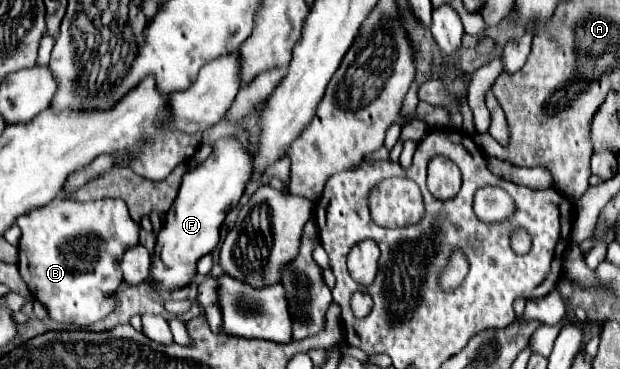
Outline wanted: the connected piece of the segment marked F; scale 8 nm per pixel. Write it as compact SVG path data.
M246 136L240 138L222 138L214 144L214 152L212 156L202 162L198 168L194 168L192 172L186 172L180 184L180 192L172 204L172 208L166 212L164 222L160 232L156 234L156 246L154 246L154 254L152 254L152 266L150 266L150 274L152 274L152 288L156 292L174 292L180 290L188 284L194 282L196 278L196 262L212 252L218 242L220 242L220 226L226 218L226 210L232 210L246 186L246 178L250 178L250 154L246 150Z

